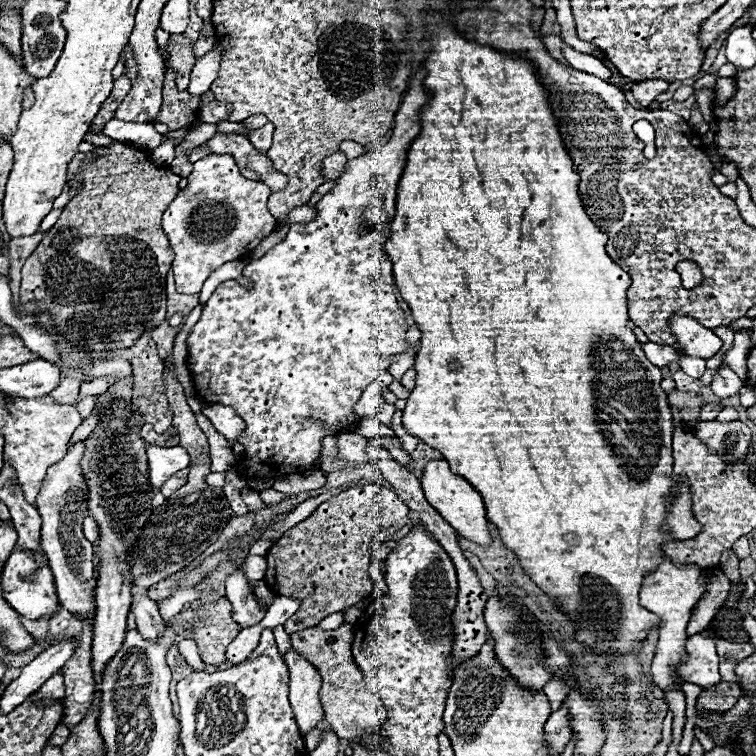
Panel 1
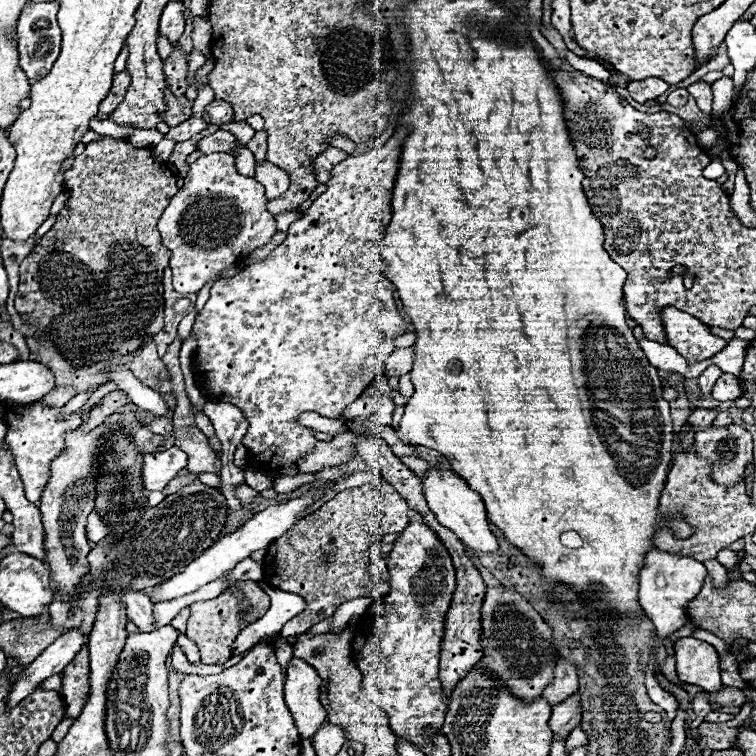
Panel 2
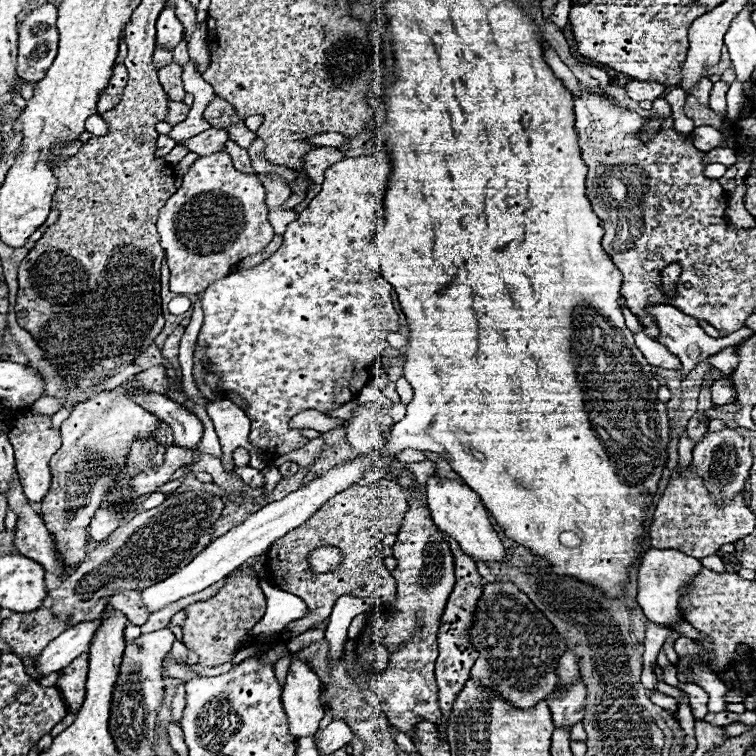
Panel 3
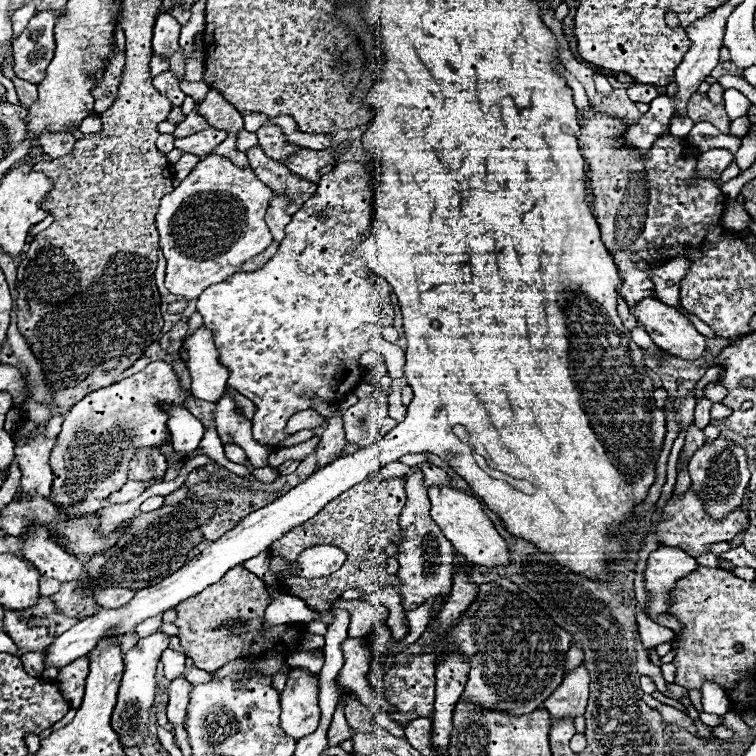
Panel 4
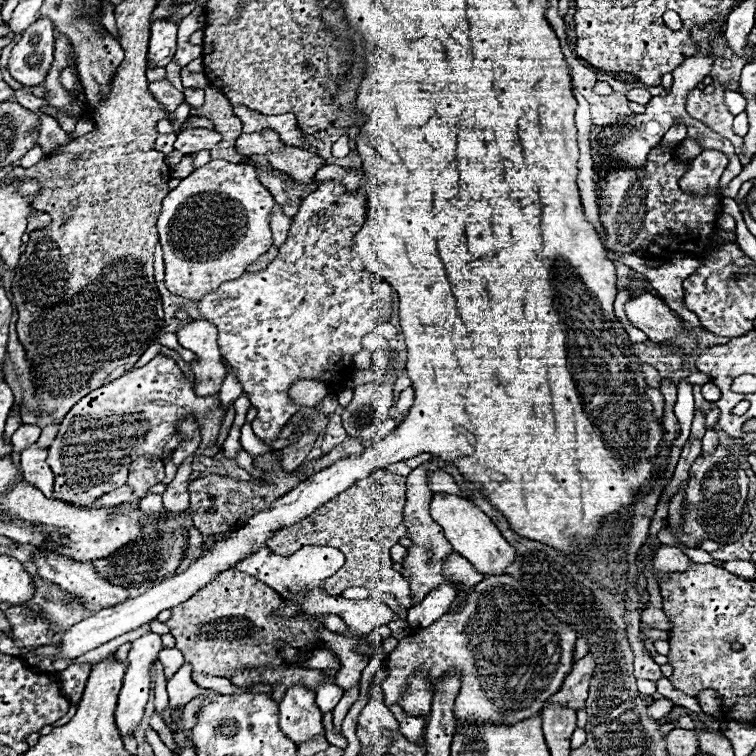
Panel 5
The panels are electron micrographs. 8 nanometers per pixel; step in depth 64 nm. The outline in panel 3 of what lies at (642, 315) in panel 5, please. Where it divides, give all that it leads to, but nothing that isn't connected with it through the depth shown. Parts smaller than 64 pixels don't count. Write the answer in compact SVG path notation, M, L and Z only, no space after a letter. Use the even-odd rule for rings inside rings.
M652 304L652 306L646 306L646 312L648 312L648 316L656 322L658 330L660 330L660 334L658 334L656 340L658 340L662 346L666 346L672 354L676 354L676 356L680 358L684 372L690 372L696 364L700 364L700 362L706 360L708 356L720 352L722 348L740 344L740 342L744 342L748 336L754 334L750 328L745 326L742 330L730 334L730 336L724 336L724 338L710 338L710 336L698 326L698 320L696 320L696 318L692 318L692 316L688 316L688 314L684 314L684 312L680 312L678 308L670 306L670 304Z

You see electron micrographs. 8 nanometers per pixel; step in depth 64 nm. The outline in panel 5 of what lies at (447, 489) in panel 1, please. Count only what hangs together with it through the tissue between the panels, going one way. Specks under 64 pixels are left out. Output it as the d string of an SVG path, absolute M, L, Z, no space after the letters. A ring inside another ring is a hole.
M434 494L430 510L432 518L444 528L444 534L452 544L454 552L464 556L480 574L504 574L504 570L516 558L516 550L504 540L500 530L472 500L454 494Z

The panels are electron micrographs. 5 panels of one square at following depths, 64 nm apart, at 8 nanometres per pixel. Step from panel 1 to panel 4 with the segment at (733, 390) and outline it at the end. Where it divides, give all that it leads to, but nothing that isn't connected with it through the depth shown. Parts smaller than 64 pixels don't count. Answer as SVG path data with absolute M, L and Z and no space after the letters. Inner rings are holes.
M710 382L706 388L704 388L704 396L708 396L708 400L712 400L714 404L722 402L724 396L726 396L726 388L718 382Z

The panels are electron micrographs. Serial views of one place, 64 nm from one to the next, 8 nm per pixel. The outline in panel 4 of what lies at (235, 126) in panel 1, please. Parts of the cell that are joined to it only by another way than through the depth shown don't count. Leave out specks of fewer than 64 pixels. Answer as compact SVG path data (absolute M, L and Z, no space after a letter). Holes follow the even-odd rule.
M244 130L244 134L238 136L238 150L240 150L240 152L248 152L248 150L254 148L254 146L258 146L258 138L256 138L256 134Z

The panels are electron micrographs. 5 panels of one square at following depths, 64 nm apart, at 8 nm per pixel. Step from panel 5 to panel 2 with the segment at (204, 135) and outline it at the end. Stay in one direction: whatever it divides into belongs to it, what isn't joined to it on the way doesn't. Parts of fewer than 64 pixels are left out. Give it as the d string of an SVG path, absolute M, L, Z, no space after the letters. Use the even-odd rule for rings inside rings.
M218 130L210 136L204 136L198 140L196 144L196 150L200 150L202 154L208 154L208 152L230 152L234 146L238 144L238 140L226 132L226 130Z

